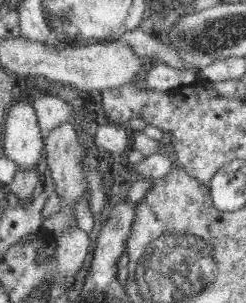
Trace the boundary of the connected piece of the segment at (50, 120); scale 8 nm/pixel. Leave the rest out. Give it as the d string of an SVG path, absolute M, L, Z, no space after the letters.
M36 94L32 106L36 111L38 124L43 137L46 139L49 132L64 121L72 121L73 108L64 100L51 94Z

